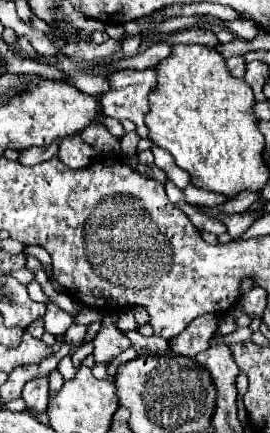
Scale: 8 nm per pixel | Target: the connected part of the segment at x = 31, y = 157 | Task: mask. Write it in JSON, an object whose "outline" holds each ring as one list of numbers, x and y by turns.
{"outline":[[49,144,47,148,29,148,29,150,23,150,19,154,19,164,25,164,25,166,35,166,39,162,45,162,45,160,51,160,55,158,55,152,59,150,57,144]]}

